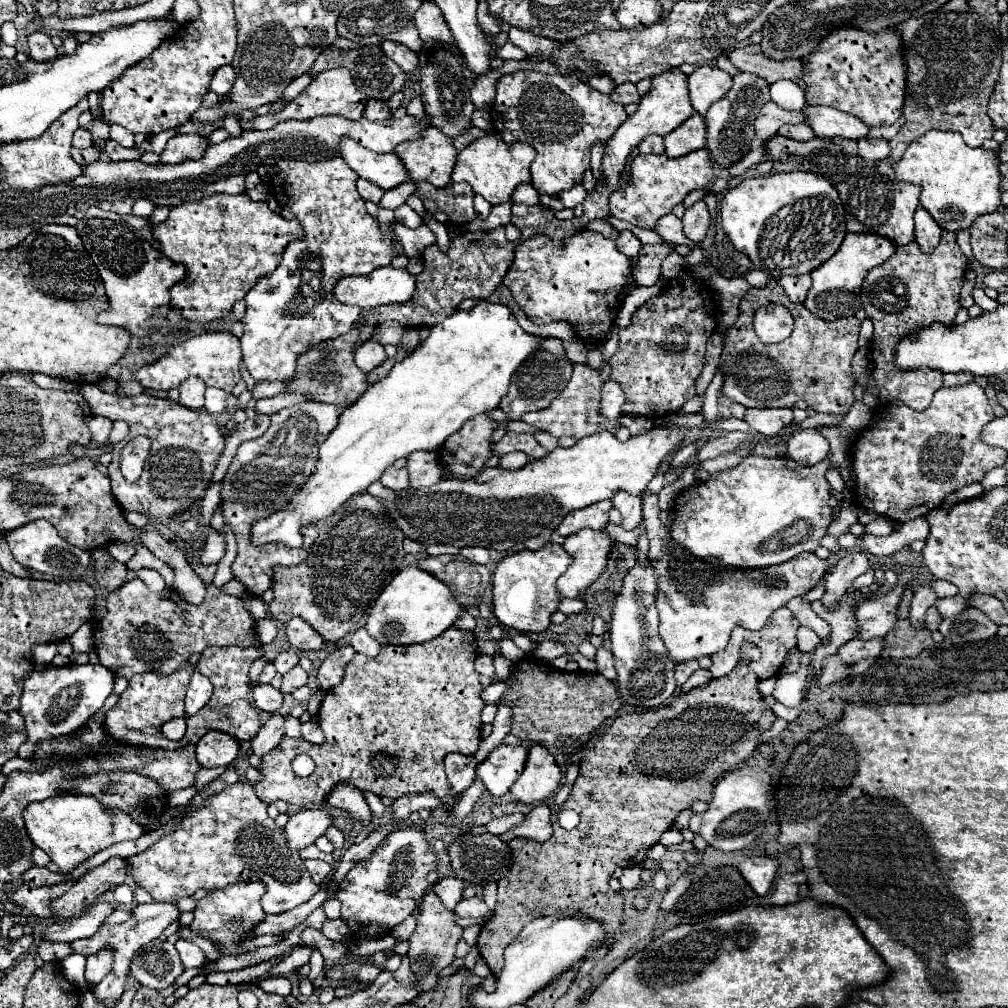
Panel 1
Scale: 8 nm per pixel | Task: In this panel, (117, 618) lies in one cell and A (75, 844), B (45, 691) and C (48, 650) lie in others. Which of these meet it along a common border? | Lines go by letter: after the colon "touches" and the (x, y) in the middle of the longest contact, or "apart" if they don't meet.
A: apart
B: touches (108, 667)
C: apart

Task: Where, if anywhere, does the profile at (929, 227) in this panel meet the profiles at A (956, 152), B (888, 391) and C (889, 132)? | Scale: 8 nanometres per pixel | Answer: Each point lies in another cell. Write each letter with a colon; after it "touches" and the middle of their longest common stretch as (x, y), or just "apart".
A: touches (931, 215)
B: touches (932, 248)
C: apart

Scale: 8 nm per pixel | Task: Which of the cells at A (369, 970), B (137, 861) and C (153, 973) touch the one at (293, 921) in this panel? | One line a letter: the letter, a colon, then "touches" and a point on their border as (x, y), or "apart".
A: apart
B: touches (293, 907)
C: apart

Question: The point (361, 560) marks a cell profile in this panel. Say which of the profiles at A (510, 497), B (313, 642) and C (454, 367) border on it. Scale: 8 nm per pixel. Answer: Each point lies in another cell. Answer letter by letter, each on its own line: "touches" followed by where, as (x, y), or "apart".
A: touches (381, 500)
B: touches (309, 624)
C: touches (339, 507)

